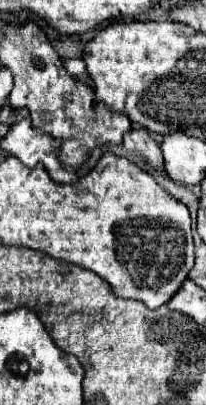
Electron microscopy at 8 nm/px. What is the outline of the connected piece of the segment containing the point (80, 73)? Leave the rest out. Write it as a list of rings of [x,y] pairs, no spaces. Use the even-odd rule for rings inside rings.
[[[67,59],[65,61],[65,69],[75,77],[75,79],[81,79],[85,83],[91,85],[91,77],[87,73],[87,65],[83,63],[83,59]]]

